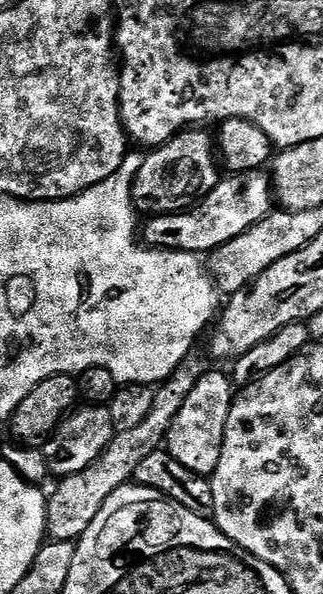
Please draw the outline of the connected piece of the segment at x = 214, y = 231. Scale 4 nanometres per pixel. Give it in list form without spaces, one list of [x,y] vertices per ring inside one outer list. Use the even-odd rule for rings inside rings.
[[[265,171],[230,174],[219,179],[218,185],[204,199],[185,212],[169,212],[167,216],[149,217],[143,228],[141,225],[140,240],[151,248],[209,254],[224,246],[224,242],[232,242],[236,234],[244,234],[244,230],[256,226],[256,222],[270,215],[270,200],[272,204],[272,180]]]

